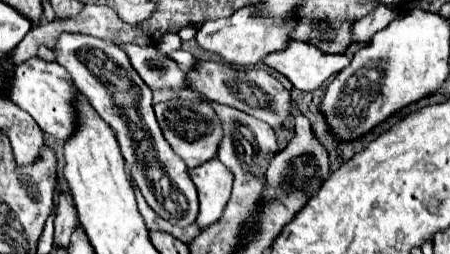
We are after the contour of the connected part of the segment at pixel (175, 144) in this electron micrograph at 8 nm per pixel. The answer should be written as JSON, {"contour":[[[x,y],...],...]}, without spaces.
{"contour":[[[170,100],[154,106],[158,124],[162,128],[164,138],[172,146],[172,150],[186,162],[188,168],[196,168],[198,164],[204,164],[212,160],[218,152],[220,140],[222,140],[222,124],[218,114],[208,102],[202,100]]]}

